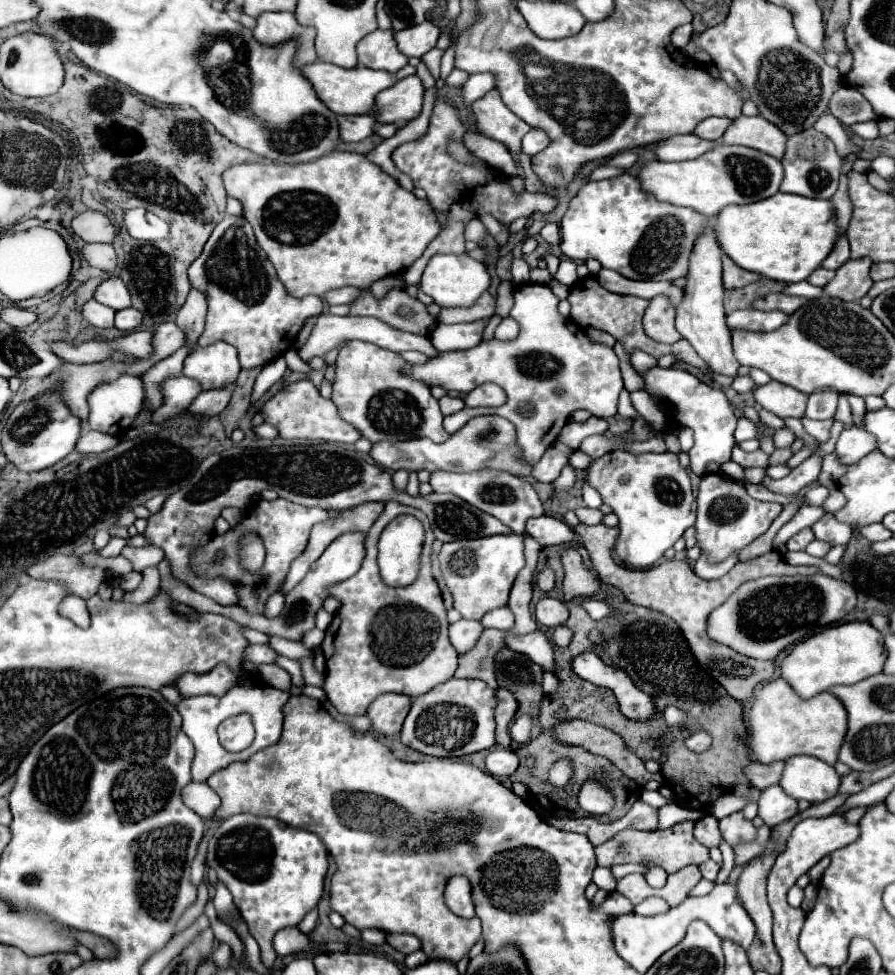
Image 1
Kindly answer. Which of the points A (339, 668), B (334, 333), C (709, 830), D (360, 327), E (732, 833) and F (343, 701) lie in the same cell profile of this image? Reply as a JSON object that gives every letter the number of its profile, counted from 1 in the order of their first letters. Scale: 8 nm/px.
{"A":1,"B":2,"C":3,"D":2,"E":4,"F":1}

